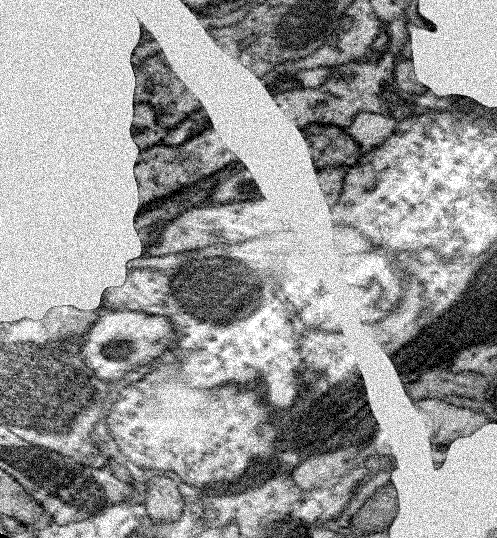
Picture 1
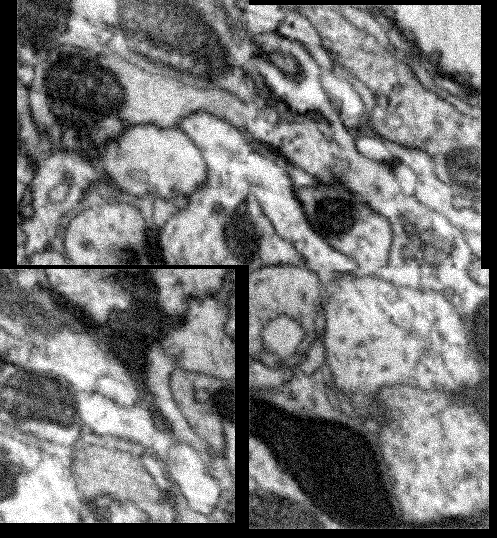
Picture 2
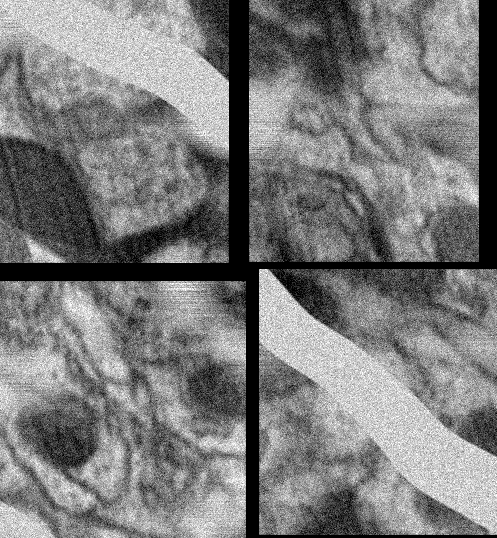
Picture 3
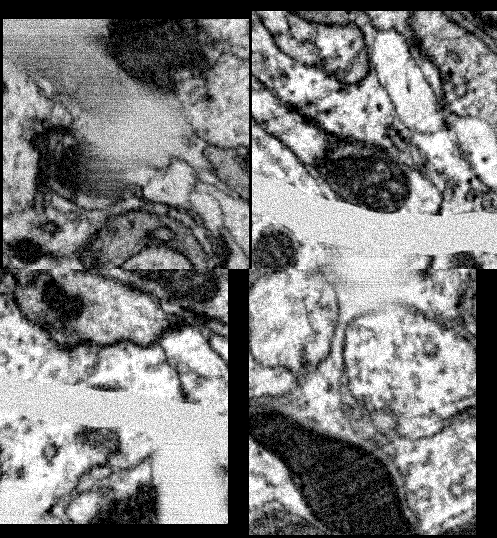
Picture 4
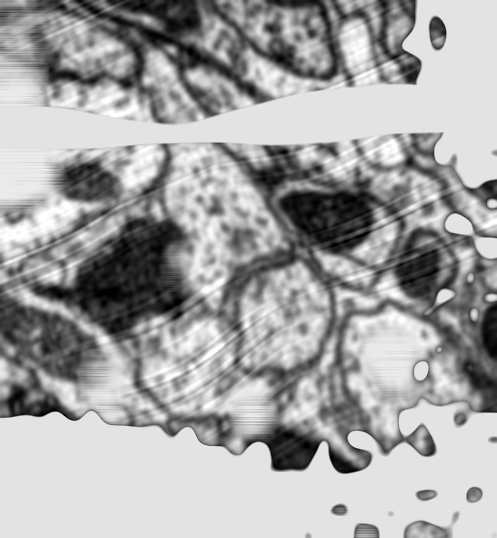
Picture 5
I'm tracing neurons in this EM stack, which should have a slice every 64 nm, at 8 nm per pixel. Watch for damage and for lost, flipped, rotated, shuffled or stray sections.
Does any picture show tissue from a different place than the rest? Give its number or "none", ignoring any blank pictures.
none

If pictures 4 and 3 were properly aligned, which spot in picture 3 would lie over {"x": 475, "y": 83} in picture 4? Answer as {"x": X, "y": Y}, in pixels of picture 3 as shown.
{"x": 164, "y": 329}

